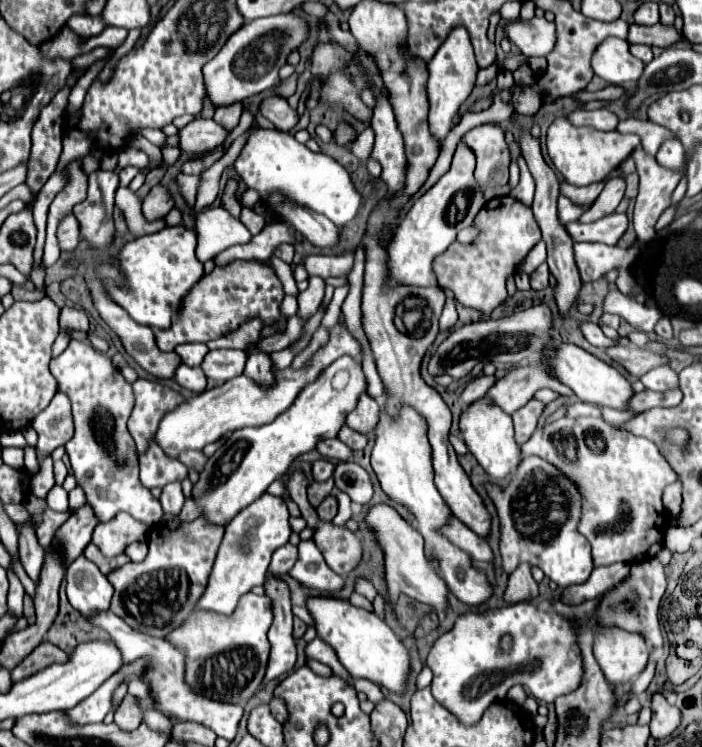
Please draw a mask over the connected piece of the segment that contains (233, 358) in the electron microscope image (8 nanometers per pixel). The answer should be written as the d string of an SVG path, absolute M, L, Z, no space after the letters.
M212 350L206 354L202 362L202 370L206 378L212 378L216 382L226 382L228 378L240 376L244 372L248 354L244 350Z

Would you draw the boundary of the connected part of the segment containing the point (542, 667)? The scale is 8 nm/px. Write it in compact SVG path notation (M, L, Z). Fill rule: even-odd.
M518 602L512 606L490 610L486 614L474 614L474 612L462 614L456 620L454 628L442 634L434 642L426 664L434 672L432 696L464 724L474 724L492 702L504 700L506 692L516 684L524 686L536 700L552 704L558 696L564 696L576 690L584 676L584 664L582 664L580 646L578 646L578 622L572 618L564 618L554 610L542 612L532 602ZM504 634L512 638L512 644L508 650L500 646Z

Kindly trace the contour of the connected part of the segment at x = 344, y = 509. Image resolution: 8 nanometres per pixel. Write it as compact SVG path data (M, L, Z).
M338 490L334 496L338 500L338 514L334 516L332 522L334 524L344 524L352 516L352 512L350 512L350 498L346 494L342 494L342 490Z

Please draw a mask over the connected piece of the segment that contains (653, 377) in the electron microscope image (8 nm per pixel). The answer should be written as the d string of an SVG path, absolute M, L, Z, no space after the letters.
M656 366L652 370L648 370L640 382L648 388L648 390L656 390L656 392L666 392L678 386L678 374L670 368L670 366Z

